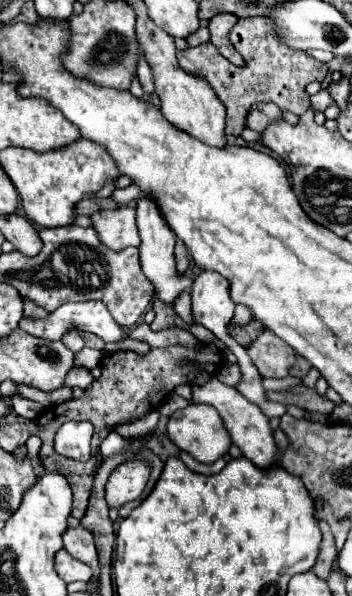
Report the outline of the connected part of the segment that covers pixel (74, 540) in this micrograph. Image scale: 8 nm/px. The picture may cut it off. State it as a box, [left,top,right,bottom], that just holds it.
[63,526,99,576]

